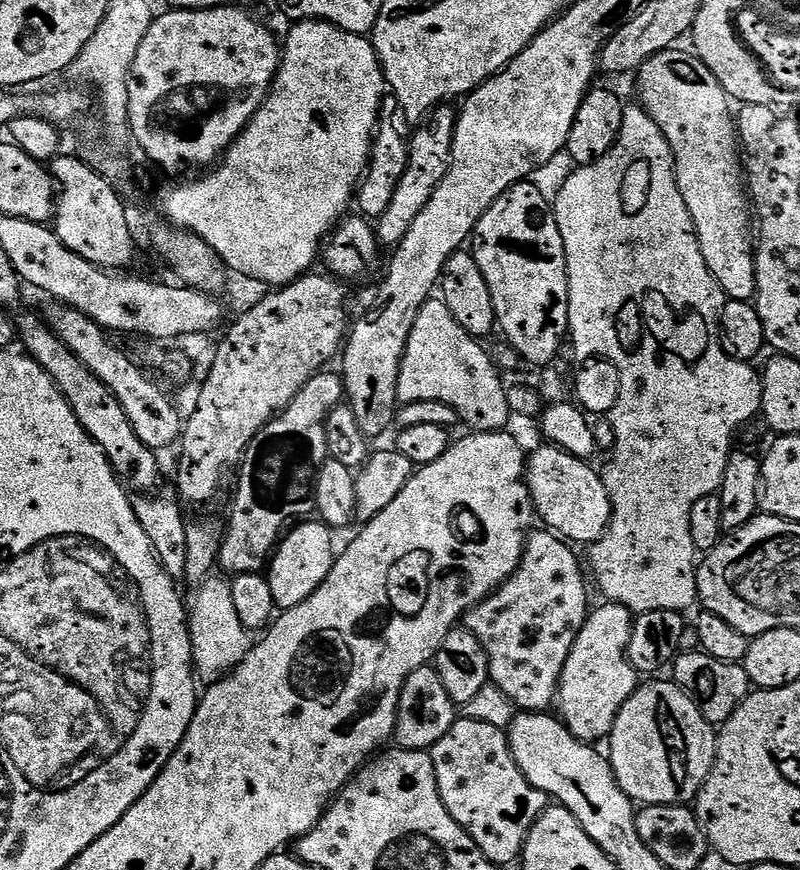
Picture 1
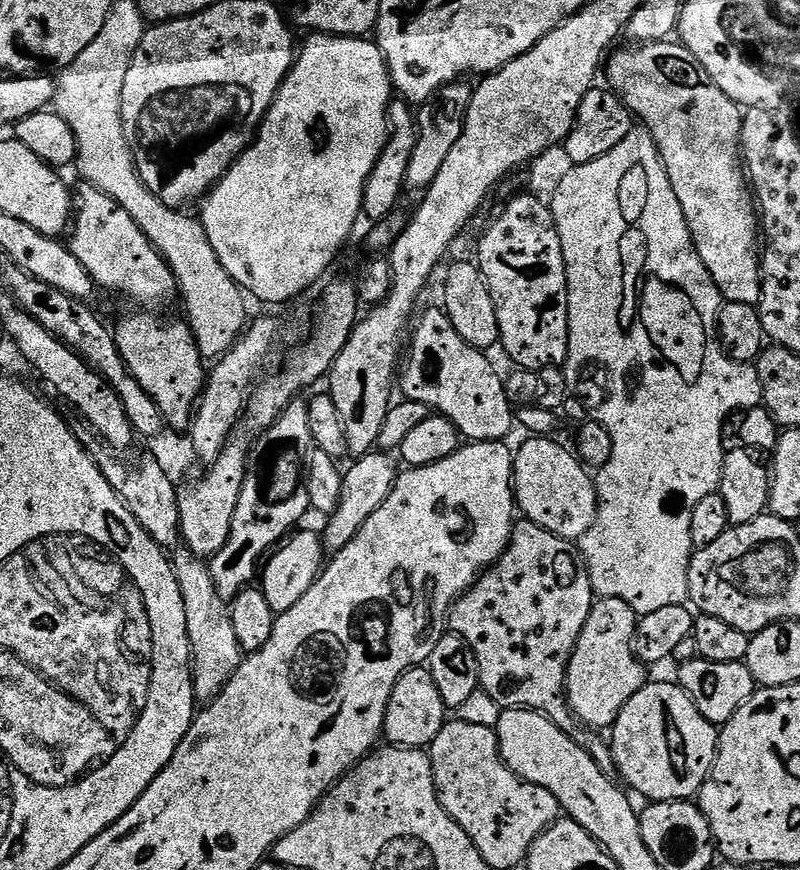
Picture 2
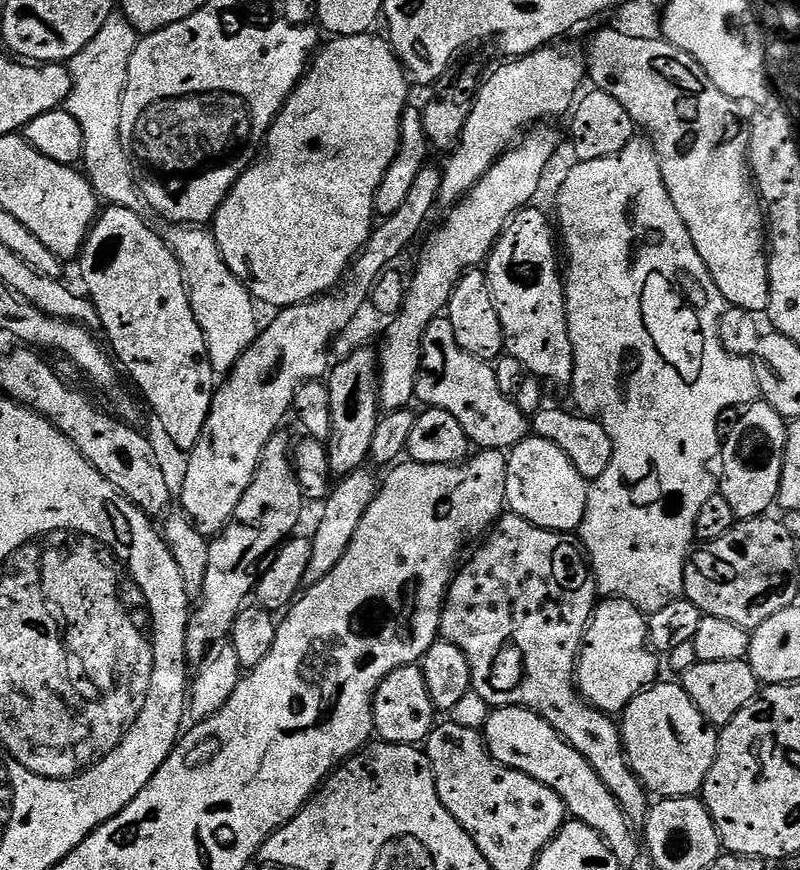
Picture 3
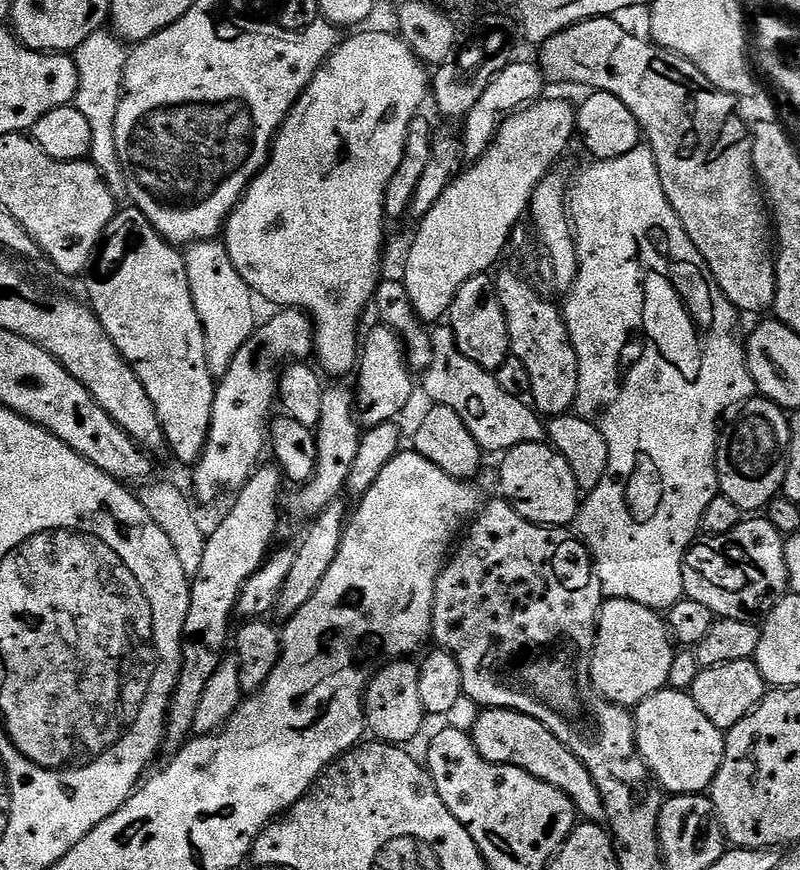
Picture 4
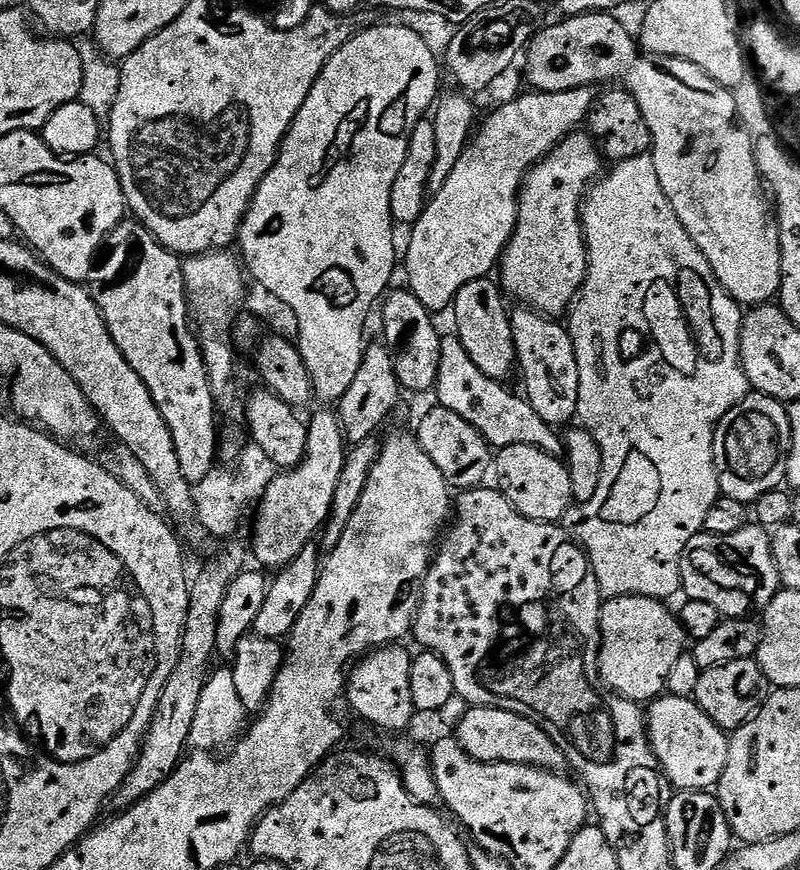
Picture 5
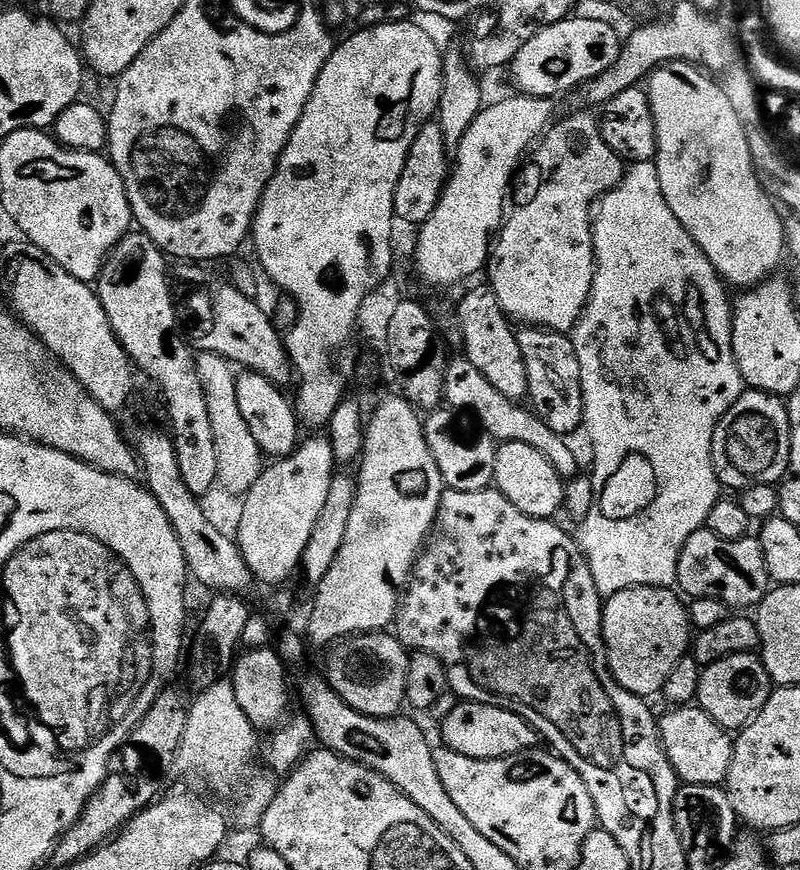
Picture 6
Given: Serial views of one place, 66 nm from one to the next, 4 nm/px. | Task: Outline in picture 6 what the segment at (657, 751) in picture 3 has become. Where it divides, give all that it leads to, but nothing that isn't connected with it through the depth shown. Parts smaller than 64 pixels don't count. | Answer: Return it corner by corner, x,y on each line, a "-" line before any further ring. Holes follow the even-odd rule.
676,706
659,717
660,741
677,777
684,784
723,785
732,761
733,737
719,728
698,706

